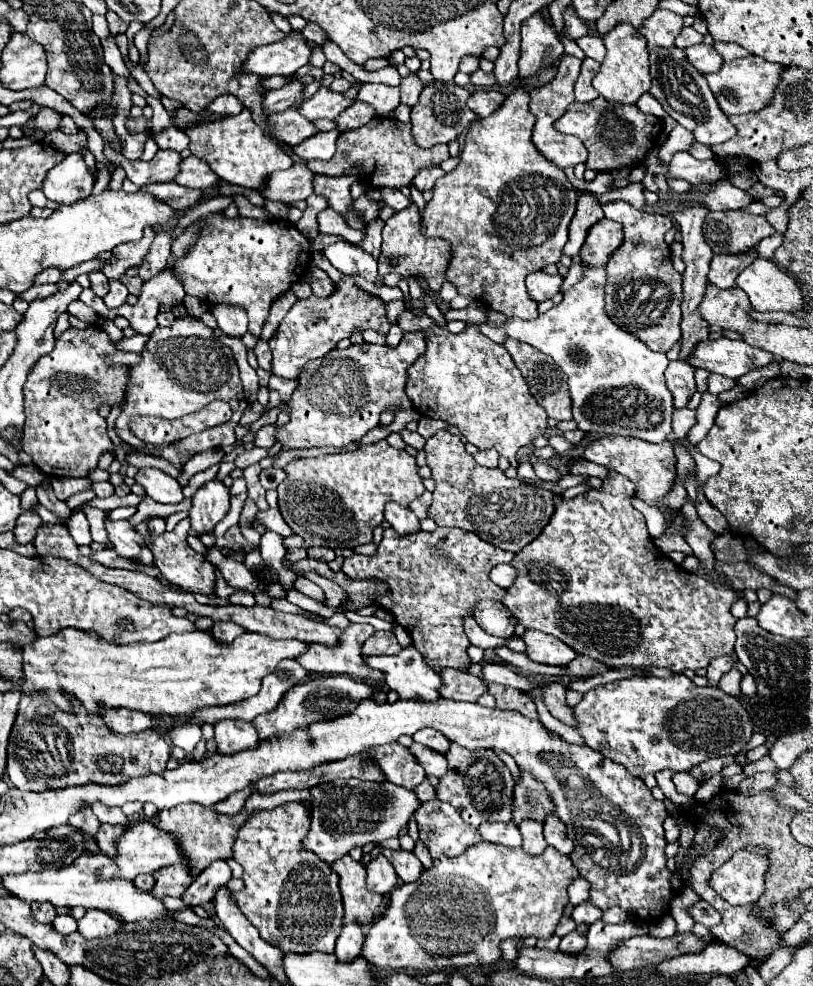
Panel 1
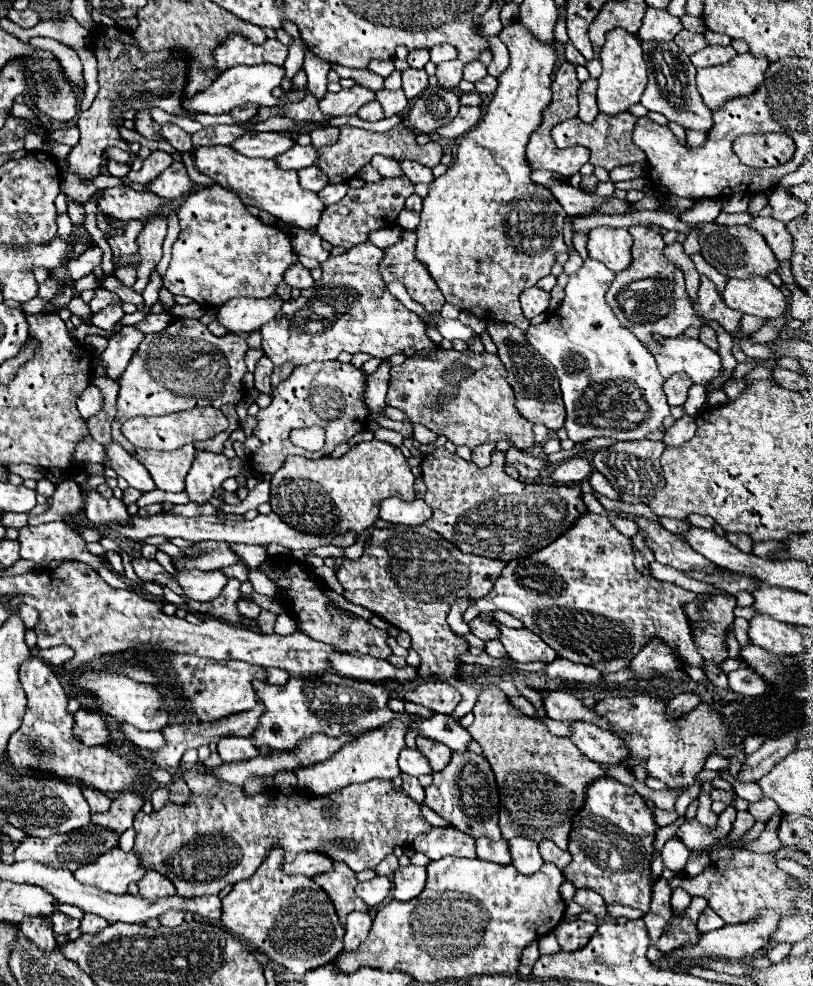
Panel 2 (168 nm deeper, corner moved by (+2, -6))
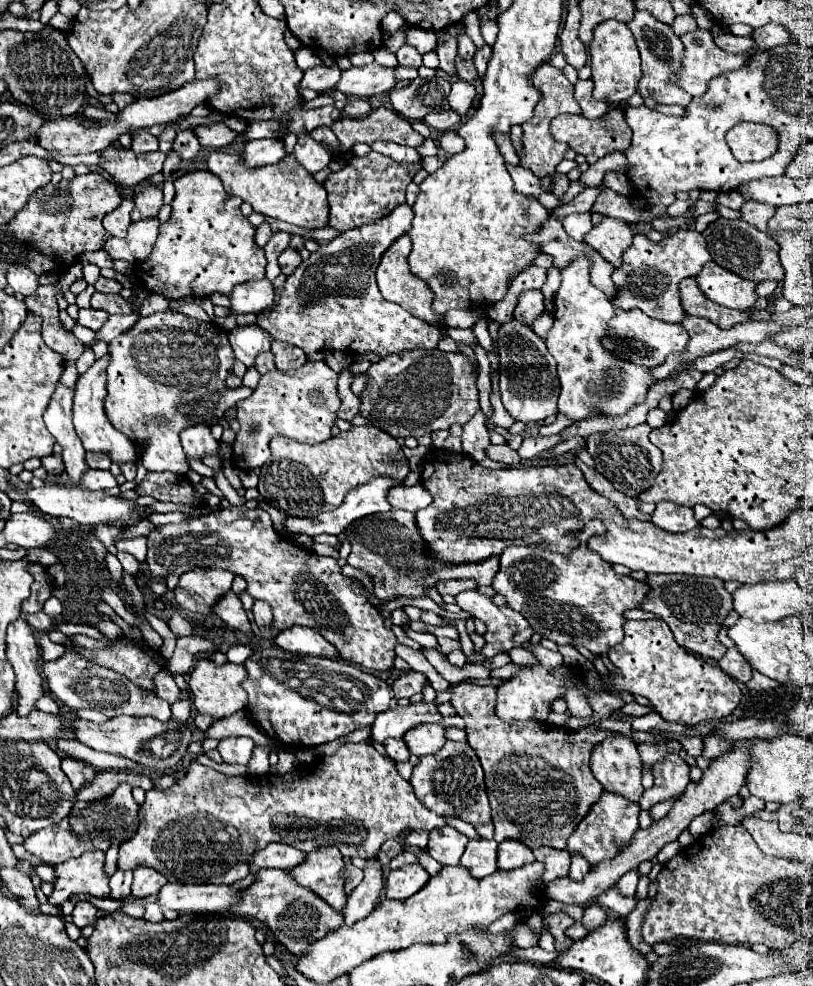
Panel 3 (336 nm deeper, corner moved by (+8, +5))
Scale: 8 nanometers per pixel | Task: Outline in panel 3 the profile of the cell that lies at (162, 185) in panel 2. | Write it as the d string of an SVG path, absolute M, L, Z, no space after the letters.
M107 147L101 151L101 163L99 167L107 171L113 181L121 187L135 187L137 183L147 181L151 175L161 173L165 153L155 151L155 153L143 153L135 155L131 149L123 147Z

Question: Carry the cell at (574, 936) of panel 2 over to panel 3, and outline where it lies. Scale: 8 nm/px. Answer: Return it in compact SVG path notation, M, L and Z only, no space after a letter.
M599 903L589 905L589 907L585 909L585 913L583 913L583 925L585 925L587 929L597 929L599 925L605 923L605 919L607 919L607 913L601 909Z

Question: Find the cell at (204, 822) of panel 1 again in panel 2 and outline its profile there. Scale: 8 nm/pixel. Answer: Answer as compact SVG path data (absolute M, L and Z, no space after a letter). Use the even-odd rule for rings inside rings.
M197 770L185 772L183 780L193 792L189 804L165 804L159 812L151 814L141 810L135 816L133 828L137 830L135 850L141 854L141 864L167 876L175 884L177 896L185 898L219 894L227 884L251 878L273 844L295 854L309 850L325 852L333 860L345 862L351 870L363 872L375 868L395 846L411 846L417 834L431 828L421 816L419 804L383 780L349 784L331 796L313 796L307 792L261 792L245 796L243 788L221 784ZM329 802L337 808L323 810ZM199 840L205 842L205 858L177 858L183 848ZM185 870L191 876L189 880L185 880Z

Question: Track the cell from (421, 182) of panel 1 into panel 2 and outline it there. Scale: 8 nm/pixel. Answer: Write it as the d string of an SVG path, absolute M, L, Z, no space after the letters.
M401 160L399 164L401 164L405 176L407 176L413 184L419 184L419 182L421 182L421 184L431 184L431 182L433 182L433 174L431 174L431 170L429 170L427 166L417 164L417 162L411 162L411 160Z

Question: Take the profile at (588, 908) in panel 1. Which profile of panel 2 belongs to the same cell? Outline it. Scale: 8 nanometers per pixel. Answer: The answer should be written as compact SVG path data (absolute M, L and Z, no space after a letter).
M587 888L577 890L573 902L577 902L579 906L583 906L587 912L595 914L597 918L603 918L607 914L607 908L605 908L603 898L597 892L593 892L593 890L587 890Z

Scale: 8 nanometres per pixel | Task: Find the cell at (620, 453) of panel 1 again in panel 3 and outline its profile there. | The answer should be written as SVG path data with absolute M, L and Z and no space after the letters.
M643 423L631 429L627 427L621 431L605 431L587 437L587 451L595 461L595 469L605 479L609 479L615 489L629 497L637 497L647 491L661 471L661 451L649 441L649 433L651 427Z

